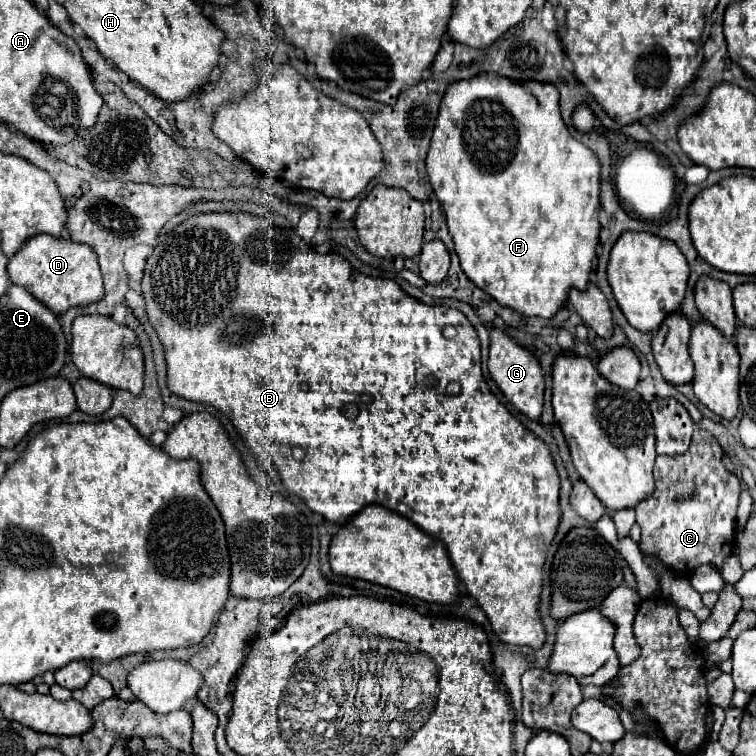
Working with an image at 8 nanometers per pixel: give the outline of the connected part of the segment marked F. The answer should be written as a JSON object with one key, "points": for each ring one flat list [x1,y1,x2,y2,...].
{"points":[[479,74,469,80,451,82,439,104,439,114,435,120,435,130,429,144,425,166,427,166,429,182,435,190,435,196,441,202,441,208,445,212,449,234,455,242,455,252,461,260,463,272,473,284,477,284,483,292,493,296,501,306,509,306,523,316,549,318,549,316,555,316,557,308,565,304,569,288,585,290,587,280,589,280,587,274,593,268,591,262,595,258,595,244,599,240,599,228,601,228,595,214,595,208,599,206,599,160,585,144,575,142,575,138,569,134,559,114,559,92,553,84,531,80,531,94,529,94,523,84,505,76]]}

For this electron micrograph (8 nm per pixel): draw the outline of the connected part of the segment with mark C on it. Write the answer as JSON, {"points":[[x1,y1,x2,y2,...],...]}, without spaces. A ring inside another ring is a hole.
{"points":[[695,428,685,454,657,456,653,470,655,490,635,506,637,524,641,526,639,548,659,556,673,572,689,574,703,564,721,568,723,558,733,552,733,524,741,482,723,466,721,456,723,450,717,438,705,428]]}

